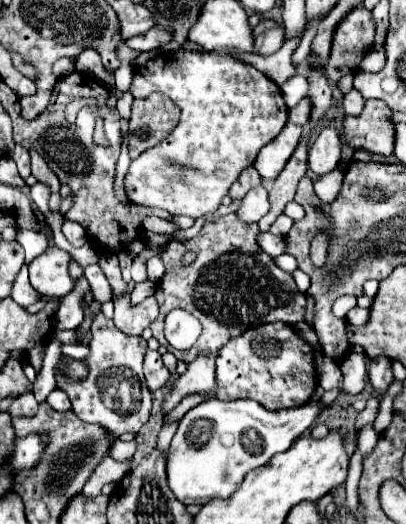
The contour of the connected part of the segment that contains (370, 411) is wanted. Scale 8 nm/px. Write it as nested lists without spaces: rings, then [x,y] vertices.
[[[371,396],[371,398],[367,400],[365,410],[359,412],[357,418],[355,418],[355,434],[359,434],[359,430],[363,430],[365,426],[373,426],[373,422],[375,422],[375,418],[377,418],[377,412],[379,412],[379,402],[381,402],[381,400],[379,400],[377,396]]]

